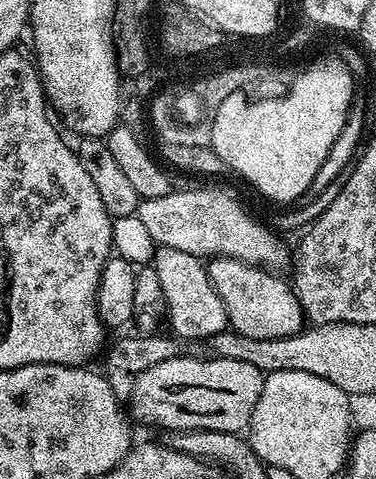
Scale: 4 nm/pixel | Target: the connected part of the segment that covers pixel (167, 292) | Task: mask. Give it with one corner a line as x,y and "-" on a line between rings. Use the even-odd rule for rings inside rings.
159,247
153,266
157,281
161,281
161,293
165,304
165,316
171,322
170,330
184,341
205,341
217,333
228,330
225,305
217,297
217,289
209,281
207,263
200,256
181,253
181,249

